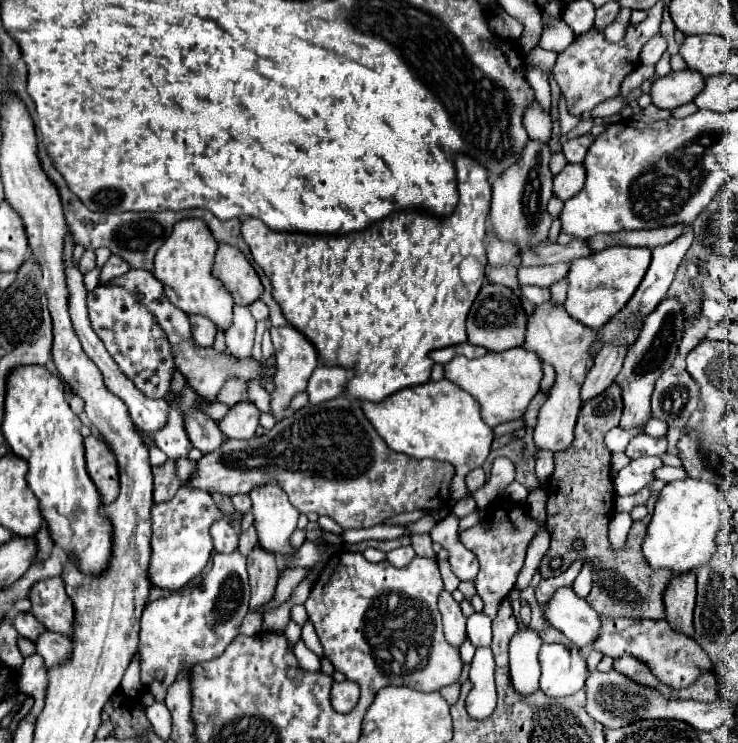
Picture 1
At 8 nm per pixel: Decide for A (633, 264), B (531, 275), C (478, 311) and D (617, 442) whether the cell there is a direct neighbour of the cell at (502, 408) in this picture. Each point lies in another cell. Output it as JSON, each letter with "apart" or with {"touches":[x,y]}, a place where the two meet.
{"A":"apart","B":"apart","C":{"touches":[505,349]},"D":"apart"}

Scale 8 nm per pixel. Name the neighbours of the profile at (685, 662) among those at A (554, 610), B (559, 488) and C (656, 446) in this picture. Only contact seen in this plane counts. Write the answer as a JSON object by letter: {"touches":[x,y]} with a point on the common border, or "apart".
{"A":{"touches":[599,632]},"B":{"touches":[632,618]},"C":"apart"}

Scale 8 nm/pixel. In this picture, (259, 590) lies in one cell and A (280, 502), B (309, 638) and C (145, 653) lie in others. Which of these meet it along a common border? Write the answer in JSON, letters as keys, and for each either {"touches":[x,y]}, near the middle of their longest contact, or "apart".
{"A":{"touches":[265,551]},"B":"apart","C":{"touches":[248,584]}}

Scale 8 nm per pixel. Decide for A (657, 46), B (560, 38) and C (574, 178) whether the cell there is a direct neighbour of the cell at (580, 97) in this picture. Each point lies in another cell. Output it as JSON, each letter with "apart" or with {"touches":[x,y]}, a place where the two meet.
{"A":{"touches":[644,45]},"B":{"touches":[568,46]},"C":"apart"}

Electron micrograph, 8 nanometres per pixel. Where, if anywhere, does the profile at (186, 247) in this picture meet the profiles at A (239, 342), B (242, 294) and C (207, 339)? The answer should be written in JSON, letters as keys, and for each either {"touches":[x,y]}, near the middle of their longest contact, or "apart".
{"A":{"touches":[232,318]},"B":{"touches":[217,279]},"C":{"touches":[205,317]}}

